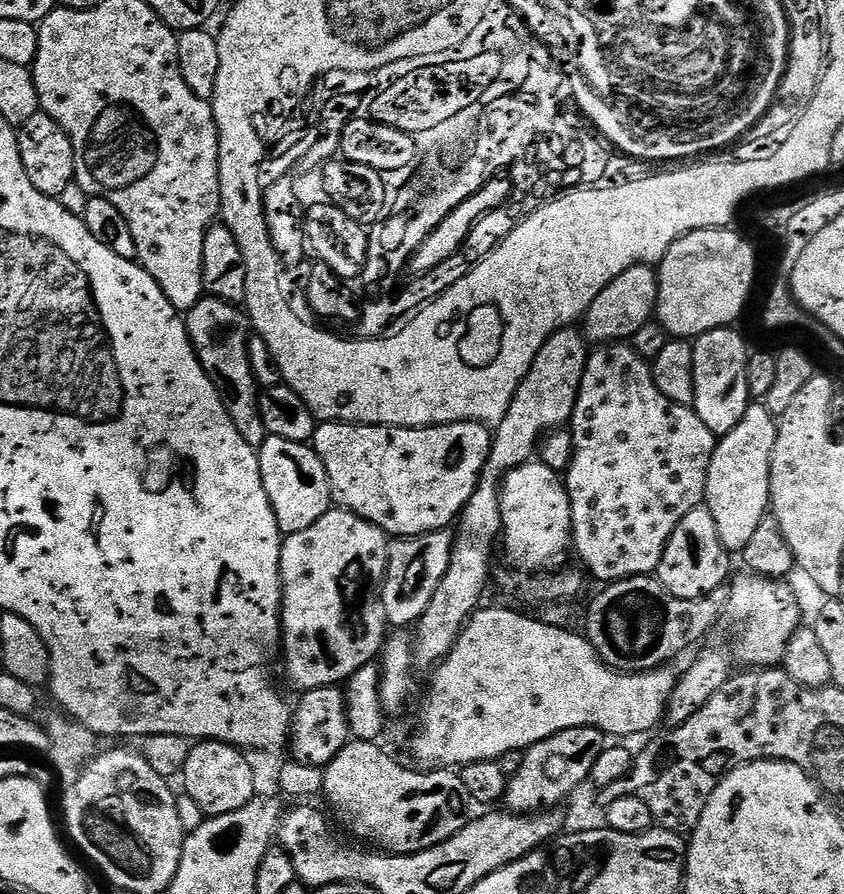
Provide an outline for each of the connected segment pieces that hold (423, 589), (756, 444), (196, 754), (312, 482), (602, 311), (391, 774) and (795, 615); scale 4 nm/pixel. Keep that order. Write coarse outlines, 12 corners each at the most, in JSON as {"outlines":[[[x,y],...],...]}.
{"outlines":[[[451,531],[388,545],[380,601],[415,625],[450,566]],[[762,402],[716,441],[704,498],[729,554],[770,512],[778,420]],[[220,740],[192,744],[183,791],[205,817],[257,795],[245,753]],[[268,436],[258,450],[281,533],[333,507],[315,448]],[[658,272],[614,278],[582,320],[592,346],[627,341],[653,319]],[[350,740],[323,769],[323,797],[393,855],[465,827],[457,771],[404,768]],[[743,574],[728,588],[730,656],[779,665],[801,627],[787,583]]]}

